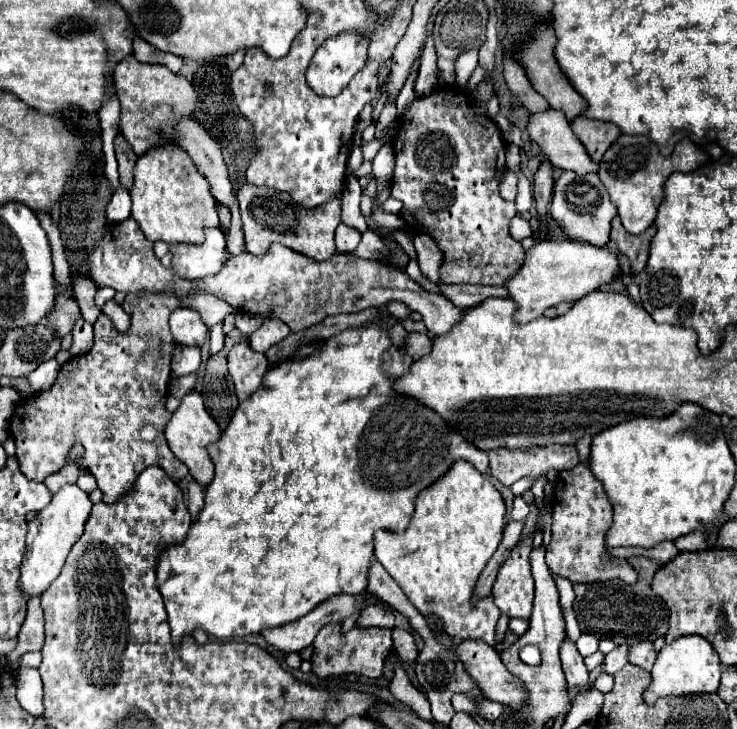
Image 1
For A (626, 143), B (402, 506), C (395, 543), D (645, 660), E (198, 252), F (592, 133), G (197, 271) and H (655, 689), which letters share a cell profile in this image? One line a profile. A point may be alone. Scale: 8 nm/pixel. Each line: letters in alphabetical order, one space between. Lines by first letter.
A
B
C
D
E G
F
H

